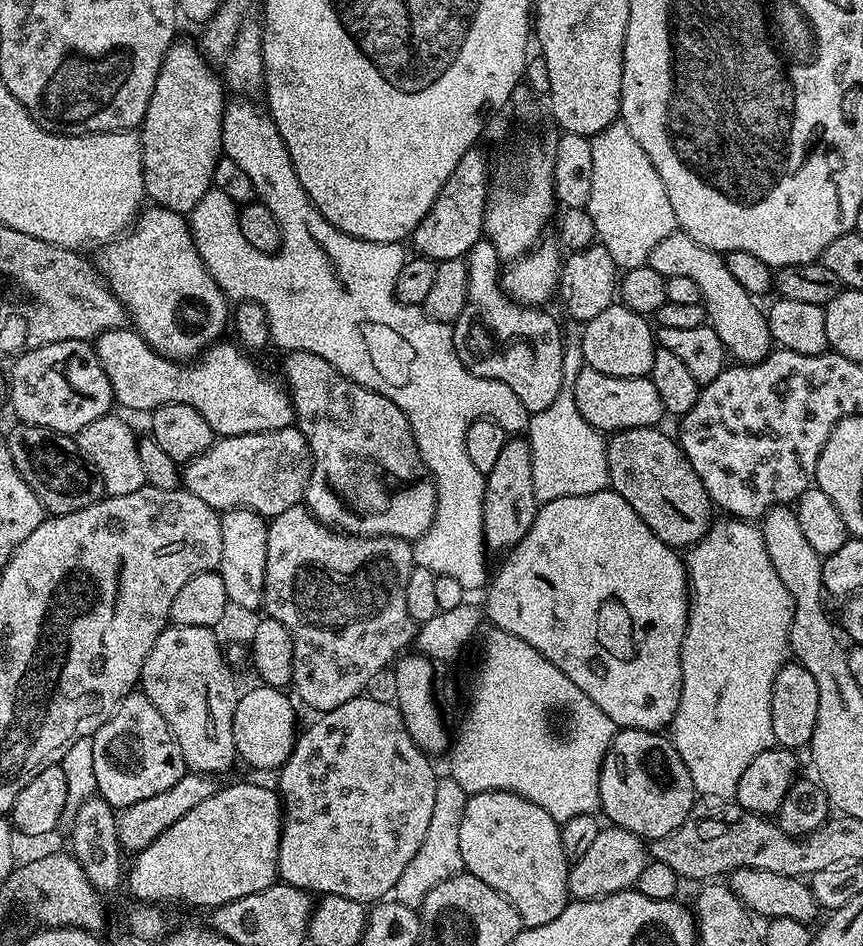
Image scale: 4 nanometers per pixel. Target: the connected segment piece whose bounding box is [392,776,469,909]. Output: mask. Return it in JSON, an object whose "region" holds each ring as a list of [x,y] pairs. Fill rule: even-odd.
{"region":[[[442,776],[437,779],[434,794],[433,813],[430,818],[429,829],[426,830],[425,841],[421,849],[414,854],[413,861],[402,870],[402,875],[392,891],[392,898],[404,906],[419,909],[426,894],[445,881],[446,878],[461,875],[465,869],[462,862],[461,846],[458,843],[458,826],[461,825],[462,814],[465,813],[469,793],[464,791],[456,779]]]}

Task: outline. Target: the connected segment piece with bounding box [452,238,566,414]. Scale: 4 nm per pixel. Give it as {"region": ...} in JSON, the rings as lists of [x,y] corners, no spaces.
{"region":[[[481,238],[470,246],[467,257],[468,281],[466,282],[466,306],[462,306],[462,314],[458,314],[455,324],[452,325],[454,350],[470,370],[478,378],[490,378],[510,386],[514,394],[518,394],[518,402],[522,402],[525,413],[535,414],[546,410],[554,398],[565,388],[564,379],[564,345],[565,333],[560,332],[560,324],[551,316],[536,306],[525,306],[517,300],[511,300],[504,292],[502,283],[502,261],[498,250],[488,239]]]}

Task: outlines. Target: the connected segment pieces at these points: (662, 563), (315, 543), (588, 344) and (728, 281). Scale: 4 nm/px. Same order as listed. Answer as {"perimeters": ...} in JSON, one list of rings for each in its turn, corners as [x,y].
{"perimeters":[[[[605,490],[594,494],[543,501],[537,507],[534,522],[530,530],[526,530],[522,542],[515,544],[503,560],[504,565],[497,572],[495,569],[486,588],[486,593],[488,592],[486,616],[487,619],[488,616],[492,619],[491,627],[501,632],[514,634],[522,642],[530,642],[530,646],[534,646],[538,654],[554,662],[554,666],[558,666],[558,670],[562,670],[562,674],[566,674],[566,678],[570,678],[570,682],[574,682],[574,686],[578,686],[578,690],[582,690],[582,694],[586,694],[586,698],[590,698],[590,702],[594,702],[594,706],[598,706],[598,710],[602,710],[602,714],[606,714],[610,722],[616,724],[617,729],[633,728],[647,732],[660,732],[667,729],[671,725],[674,714],[678,710],[678,702],[682,698],[680,651],[684,631],[688,625],[690,603],[688,569],[681,553],[671,548],[666,542],[662,542],[662,538],[658,538],[658,534],[654,534],[654,530],[650,530],[650,526],[646,526],[646,522],[642,522],[638,514],[634,514],[634,506],[630,506],[626,498],[622,498],[617,492]]],[[[297,506],[291,508],[290,510],[282,510],[282,514],[278,514],[277,516],[271,517],[268,520],[268,537],[266,538],[266,582],[264,583],[264,602],[262,605],[263,611],[265,612],[267,619],[269,620],[277,620],[278,622],[282,622],[282,626],[286,626],[286,630],[290,630],[290,638],[294,642],[294,674],[292,675],[291,687],[293,689],[296,688],[296,692],[300,695],[299,703],[303,705],[305,704],[308,708],[313,708],[313,713],[323,714],[329,712],[330,710],[334,710],[338,706],[342,706],[342,702],[350,702],[350,698],[354,698],[355,696],[363,696],[365,695],[368,683],[371,682],[372,679],[375,678],[376,675],[379,674],[380,671],[383,670],[384,667],[391,665],[393,661],[397,659],[405,651],[404,648],[413,643],[416,639],[416,634],[418,631],[418,623],[414,618],[410,616],[410,611],[406,608],[406,584],[408,583],[411,572],[414,567],[414,561],[412,559],[412,544],[409,541],[403,540],[402,538],[394,538],[393,536],[349,536],[339,530],[333,530],[329,525],[323,524],[320,520],[316,519],[315,516],[312,515],[311,512],[308,511],[307,507]]],[[[613,302],[606,310],[602,310],[602,314],[587,320],[580,334],[580,349],[585,365],[614,378],[648,376],[654,366],[657,347],[656,332],[649,317],[619,302]]],[[[682,231],[670,233],[648,255],[649,266],[658,270],[664,277],[677,276],[690,278],[700,291],[700,298],[706,313],[707,323],[722,338],[725,353],[733,356],[733,361],[742,364],[757,364],[768,353],[773,351],[774,341],[768,329],[768,317],[759,308],[757,301],[746,290],[742,290],[739,282],[730,275],[721,253],[702,246],[702,242],[694,242],[690,234]]]]}

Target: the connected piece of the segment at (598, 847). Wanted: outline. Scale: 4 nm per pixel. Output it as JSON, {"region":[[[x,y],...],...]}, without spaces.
{"region":[[[616,825],[601,827],[597,840],[568,869],[568,894],[572,900],[597,900],[610,894],[627,892],[638,882],[645,864],[650,859],[649,849],[640,836]]]}

